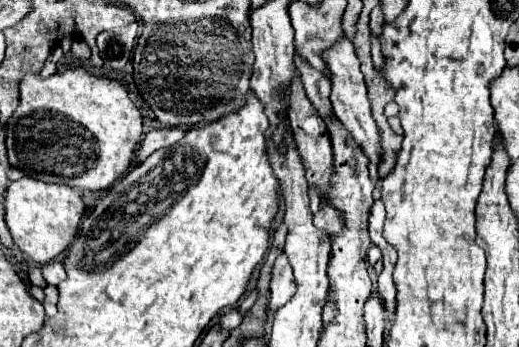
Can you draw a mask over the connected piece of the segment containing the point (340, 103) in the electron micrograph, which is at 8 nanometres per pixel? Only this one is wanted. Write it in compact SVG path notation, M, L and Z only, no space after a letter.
M340 39L338 43L334 43L332 47L328 47L322 53L322 59L328 67L330 73L330 81L332 81L332 93L330 93L330 103L334 109L334 115L346 125L350 127L354 139L358 141L358 145L362 147L362 151L368 155L370 159L370 175L374 175L374 185L380 185L378 179L378 153L380 153L380 139L378 139L378 127L374 123L372 111L370 111L370 101L366 97L366 83L362 79L360 73L360 61L354 53L354 47L350 43L350 39Z

